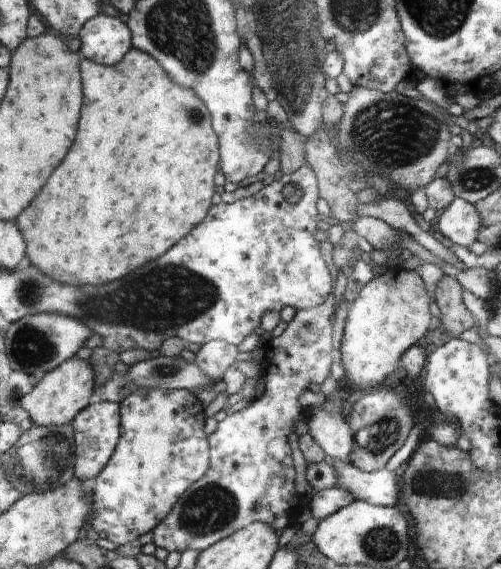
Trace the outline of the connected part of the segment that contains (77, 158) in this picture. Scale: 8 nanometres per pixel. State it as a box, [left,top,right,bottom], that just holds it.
[17,48,223,285]

